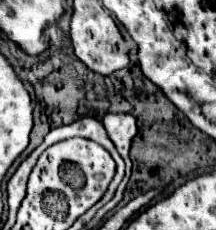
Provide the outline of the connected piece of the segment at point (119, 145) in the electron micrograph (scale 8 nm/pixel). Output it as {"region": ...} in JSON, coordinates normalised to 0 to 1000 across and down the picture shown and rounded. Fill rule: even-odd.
{"region":[[[481,496],[472,539],[509,591],[509,609],[537,626],[537,652],[556,661],[556,678],[583,696],[583,713],[602,713],[593,661],[602,661],[602,626],[611,600],[639,583],[639,548],[620,504],[602,496]]]}

